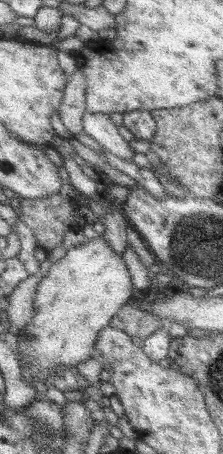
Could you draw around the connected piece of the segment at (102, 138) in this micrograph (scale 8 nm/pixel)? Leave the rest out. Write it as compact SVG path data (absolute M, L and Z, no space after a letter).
M91 113L84 115L84 132L97 141L104 150L108 150L122 160L133 162L137 151L121 134L120 127L115 125L110 114Z

